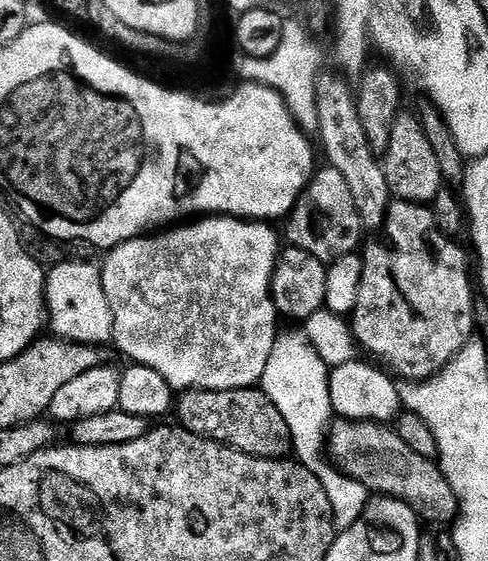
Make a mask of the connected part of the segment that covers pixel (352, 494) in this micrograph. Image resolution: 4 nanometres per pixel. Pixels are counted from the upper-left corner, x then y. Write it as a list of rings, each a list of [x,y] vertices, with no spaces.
[[[282,329],[275,340],[275,348],[271,348],[271,360],[267,360],[267,368],[263,368],[259,388],[269,397],[271,404],[279,408],[283,420],[287,420],[296,461],[306,466],[319,480],[319,484],[327,488],[333,523],[338,531],[342,531],[351,528],[351,524],[363,516],[371,495],[366,486],[342,474],[327,457],[327,435],[335,418],[329,391],[329,371],[330,367],[325,365],[319,352],[315,352],[304,332],[300,329]]]

